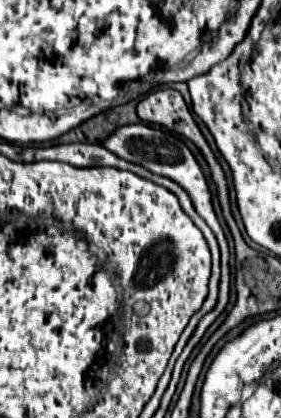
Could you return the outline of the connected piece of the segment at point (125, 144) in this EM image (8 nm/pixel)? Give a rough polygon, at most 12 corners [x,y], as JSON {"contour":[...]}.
{"contour":[[145,123],[119,127],[103,147],[179,183],[229,247],[201,165],[181,137]]}

